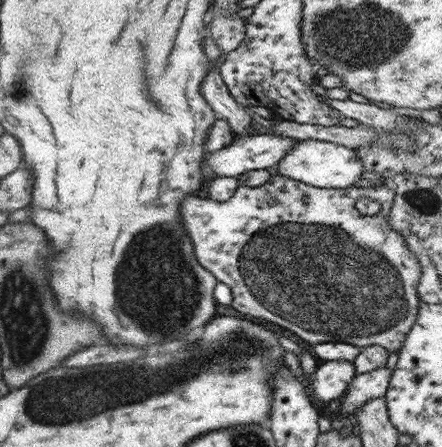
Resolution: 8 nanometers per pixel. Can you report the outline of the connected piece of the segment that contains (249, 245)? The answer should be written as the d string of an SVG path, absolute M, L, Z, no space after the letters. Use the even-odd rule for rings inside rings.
M270 173L269 179L260 186L237 185L231 199L223 203L214 202L209 198L201 200L197 195L189 194L189 197L180 204L180 218L186 234L192 241L193 255L195 255L197 263L205 268L215 278L215 281L223 282L225 286L229 287L232 294L231 308L245 314L245 318L253 320L253 322L257 318L257 322L273 322L273 326L283 326L285 330L293 332L297 338L301 338L311 346L330 339L357 348L379 346L393 360L394 355L401 349L409 328L413 326L413 322L417 318L419 304L417 282L420 280L422 272L417 257L409 251L409 247L406 247L403 236L394 232L388 224L388 215L393 200L394 190L383 184L366 188L322 189L287 178L285 175ZM361 197L367 197L379 203L381 207L379 212L374 216L361 216L354 208L355 201Z

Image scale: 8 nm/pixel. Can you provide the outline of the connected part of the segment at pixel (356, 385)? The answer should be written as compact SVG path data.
M383 366L365 374L356 374L343 393L339 414L352 414L363 402L384 396L392 370Z

